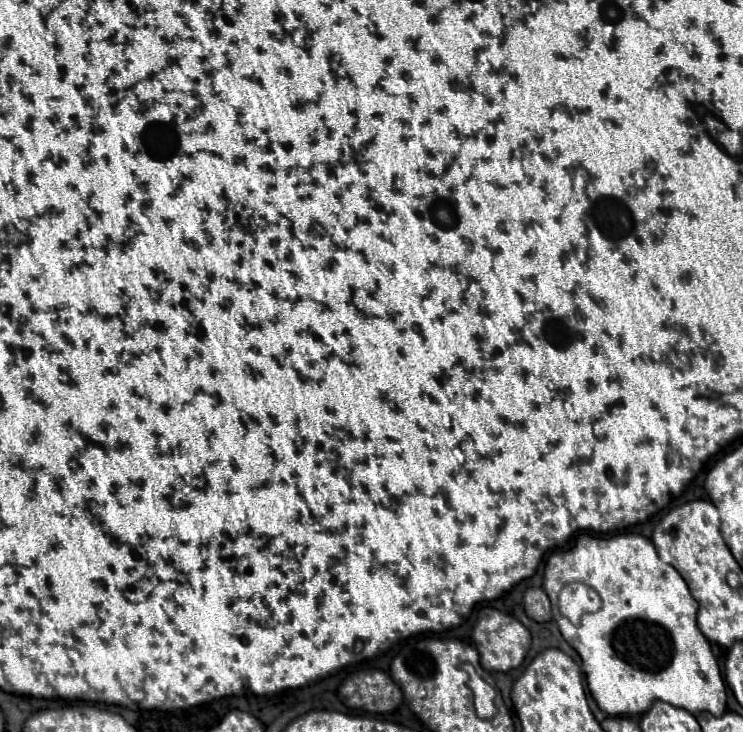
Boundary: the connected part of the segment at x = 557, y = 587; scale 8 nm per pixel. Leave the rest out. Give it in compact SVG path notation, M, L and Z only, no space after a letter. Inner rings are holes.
M633 533L613 537L581 535L573 549L553 553L547 559L543 589L553 603L553 619L557 621L563 639L581 657L587 687L603 713L643 715L657 699L673 707L681 707L693 715L701 711L709 711L711 715L725 713L725 683L711 653L709 641L697 627L697 601L691 597L683 577L671 565L659 559L649 539ZM575 581L591 585L603 599L603 607L595 613L585 613L579 627L571 627L569 619L559 615L557 609L559 591Z

